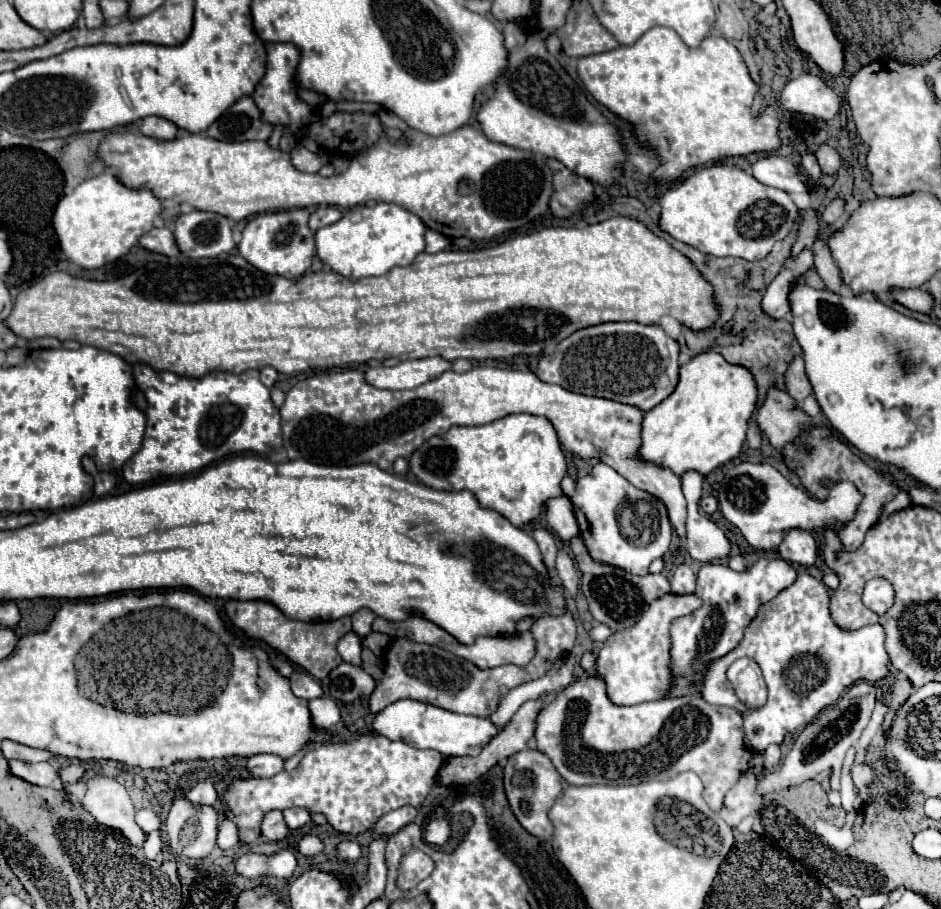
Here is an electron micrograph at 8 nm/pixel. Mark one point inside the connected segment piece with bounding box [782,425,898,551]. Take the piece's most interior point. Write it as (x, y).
(817, 453)

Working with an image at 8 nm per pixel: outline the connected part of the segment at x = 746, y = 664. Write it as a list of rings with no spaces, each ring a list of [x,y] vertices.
[[[742,657],[742,659],[734,661],[726,675],[736,689],[736,695],[746,705],[764,705],[766,703],[764,675],[754,659]]]

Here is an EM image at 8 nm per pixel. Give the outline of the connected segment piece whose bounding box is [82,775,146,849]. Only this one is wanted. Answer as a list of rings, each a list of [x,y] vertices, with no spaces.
[[[104,775],[92,777],[82,805],[96,819],[96,823],[118,829],[138,849],[144,845],[146,833],[134,819],[134,805],[128,791],[116,779]]]

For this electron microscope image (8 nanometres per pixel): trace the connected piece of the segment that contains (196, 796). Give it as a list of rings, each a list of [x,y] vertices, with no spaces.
[[[212,779],[198,781],[196,787],[192,787],[192,789],[186,793],[186,799],[188,799],[192,805],[214,805],[216,799],[218,799],[218,795],[216,795],[216,789],[214,789]]]

